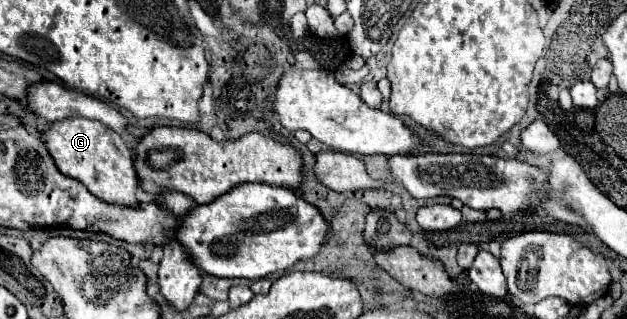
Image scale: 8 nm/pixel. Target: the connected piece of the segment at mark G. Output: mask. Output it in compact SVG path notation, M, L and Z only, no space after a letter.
M75 117L71 121L57 121L43 129L45 143L49 153L53 155L59 171L67 177L79 179L95 197L105 203L117 205L139 205L137 189L141 187L141 179L135 173L133 157L125 141L115 135L111 129L103 127L99 121Z

